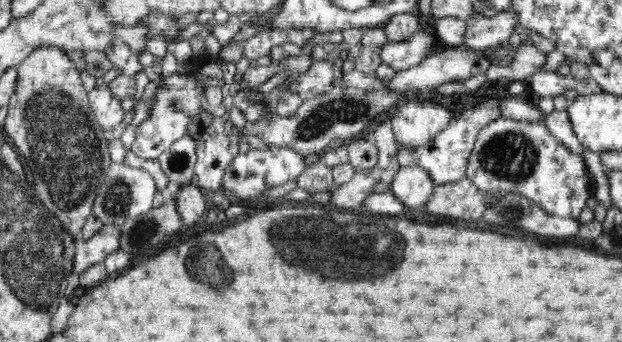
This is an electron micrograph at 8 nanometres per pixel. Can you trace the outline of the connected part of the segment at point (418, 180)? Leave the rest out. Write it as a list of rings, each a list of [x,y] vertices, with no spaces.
[[[415,164],[400,167],[389,184],[389,190],[410,210],[425,206],[433,194],[434,186],[425,169]]]

